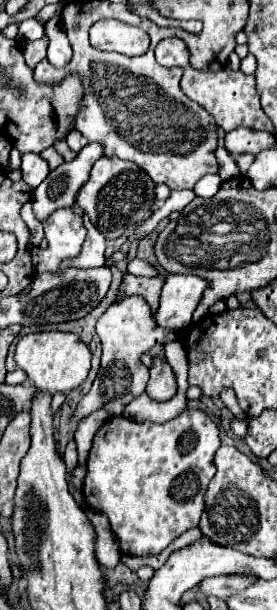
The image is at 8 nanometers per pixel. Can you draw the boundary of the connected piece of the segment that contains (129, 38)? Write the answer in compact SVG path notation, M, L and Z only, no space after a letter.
M102 19L90 29L94 49L118 51L124 55L142 55L148 51L148 33L116 19Z

